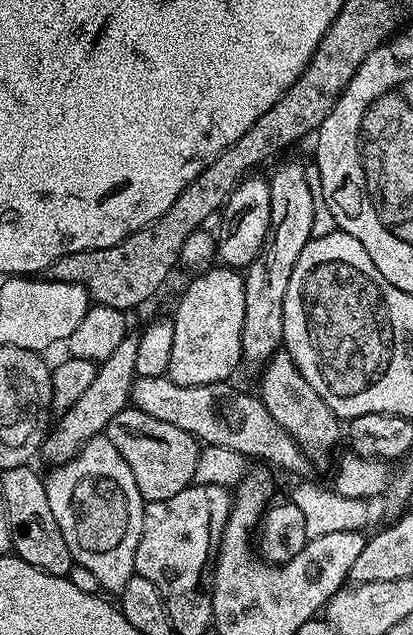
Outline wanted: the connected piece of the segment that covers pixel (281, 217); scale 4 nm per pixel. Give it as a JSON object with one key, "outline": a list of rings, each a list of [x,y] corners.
{"outline":[[[287,161],[269,177],[269,199],[271,200],[271,226],[269,235],[253,263],[245,270],[245,323],[241,343],[243,361],[262,366],[264,362],[280,352],[283,345],[285,323],[285,291],[289,291],[289,278],[297,255],[305,251],[305,243],[311,241],[313,231],[313,195],[305,180],[305,168],[295,161]]]}

